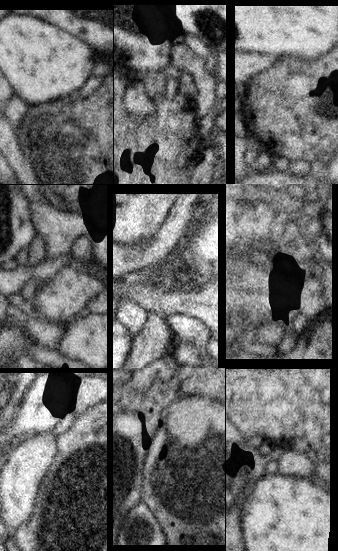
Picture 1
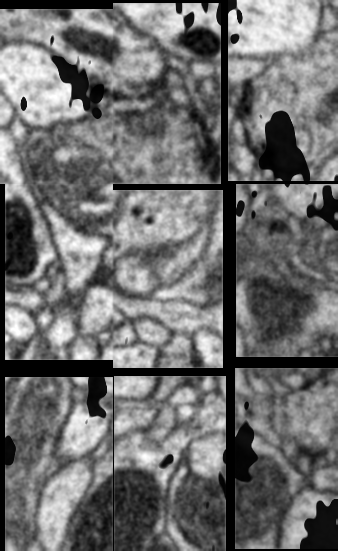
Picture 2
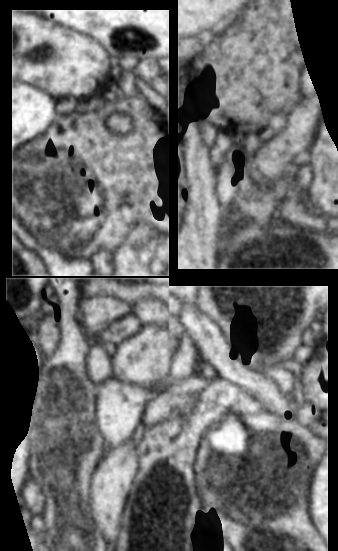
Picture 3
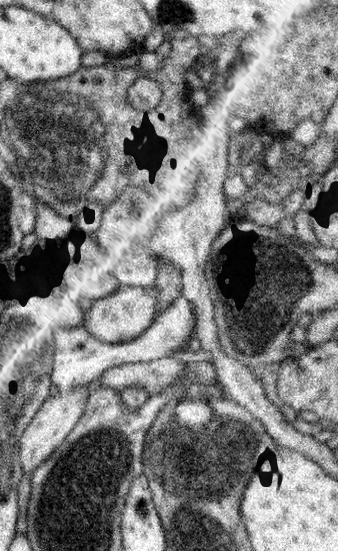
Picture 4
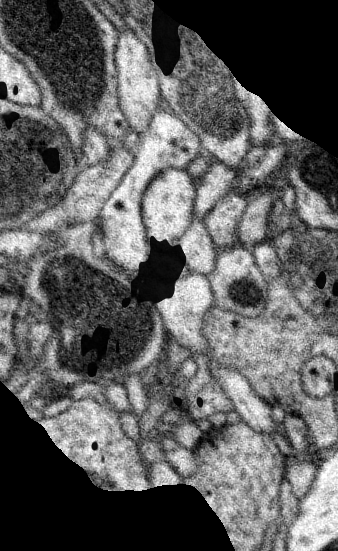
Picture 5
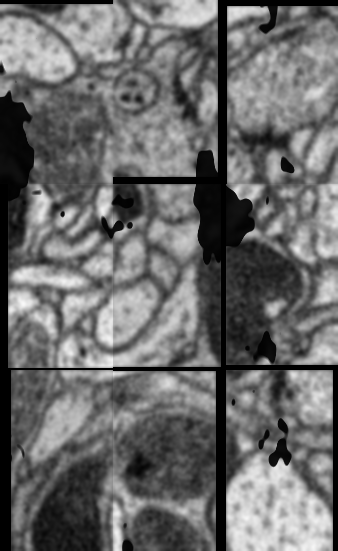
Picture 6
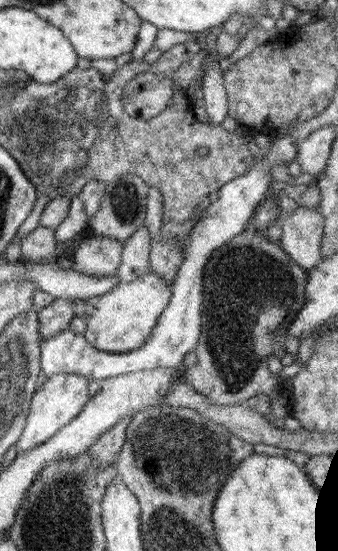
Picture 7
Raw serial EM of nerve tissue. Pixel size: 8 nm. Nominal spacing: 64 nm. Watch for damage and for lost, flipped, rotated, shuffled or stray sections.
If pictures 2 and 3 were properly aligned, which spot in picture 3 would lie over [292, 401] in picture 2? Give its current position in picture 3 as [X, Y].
[299, 372]

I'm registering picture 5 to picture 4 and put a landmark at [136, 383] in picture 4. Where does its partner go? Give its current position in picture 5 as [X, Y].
[107, 166]

